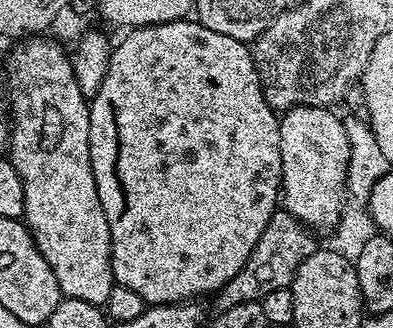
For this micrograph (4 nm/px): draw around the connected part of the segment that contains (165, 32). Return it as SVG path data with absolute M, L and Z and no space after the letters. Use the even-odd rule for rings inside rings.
M195 18L146 24L143 28L131 28L128 33L120 44L118 41L112 47L109 74L105 74L101 90L97 90L97 94L89 100L89 158L93 166L93 178L97 182L97 194L109 222L111 265L116 284L141 294L148 306L182 304L203 298L199 296L206 292L218 293L242 270L249 254L253 254L253 246L257 246L257 238L265 234L265 226L269 226L269 218L277 211L281 200L280 117L265 98L252 49L244 41L229 38L229 34L217 34L217 30L209 30Z

